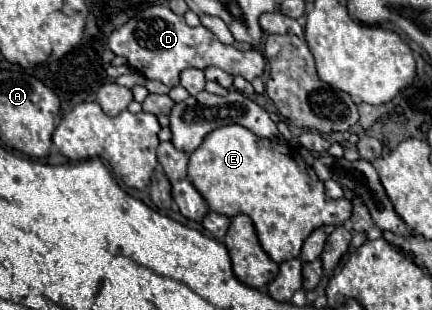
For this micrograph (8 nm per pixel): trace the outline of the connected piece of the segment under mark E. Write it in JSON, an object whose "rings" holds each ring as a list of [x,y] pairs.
{"rings":[[[238,124],[216,128],[204,138],[202,146],[190,154],[188,178],[202,194],[202,198],[206,200],[212,212],[226,214],[226,218],[232,218],[236,214],[250,216],[256,226],[262,248],[278,264],[290,258],[298,258],[302,242],[310,236],[312,230],[328,224],[334,224],[334,226],[344,224],[352,214],[350,200],[346,198],[332,200],[324,194],[324,184],[316,178],[312,168],[304,164],[304,160],[296,150],[290,150],[288,146],[276,144],[272,140],[256,138],[256,134],[252,134],[248,128]]]}

